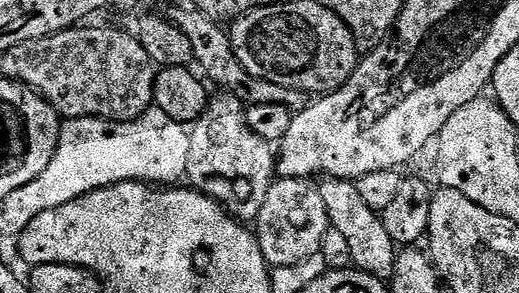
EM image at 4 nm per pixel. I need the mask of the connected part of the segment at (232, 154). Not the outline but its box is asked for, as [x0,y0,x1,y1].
[185,98,275,225]

